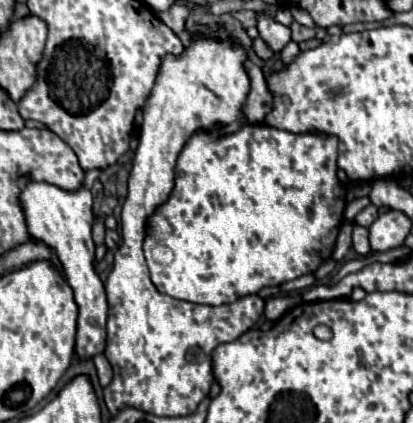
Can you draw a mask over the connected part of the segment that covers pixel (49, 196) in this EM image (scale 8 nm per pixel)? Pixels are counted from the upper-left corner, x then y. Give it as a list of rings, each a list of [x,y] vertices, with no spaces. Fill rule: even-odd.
[[[100,169],[86,171],[83,190],[77,190],[77,192],[65,192],[45,182],[29,182],[21,194],[21,204],[23,204],[23,212],[27,214],[29,234],[35,240],[45,242],[57,254],[63,266],[65,282],[73,288],[75,302],[79,306],[77,340],[75,340],[75,354],[79,356],[79,360],[91,360],[97,354],[101,354],[105,350],[105,340],[107,340],[105,324],[107,324],[109,304],[107,304],[103,282],[93,268],[95,244],[91,240],[91,226],[93,226],[91,187],[100,173]]]

